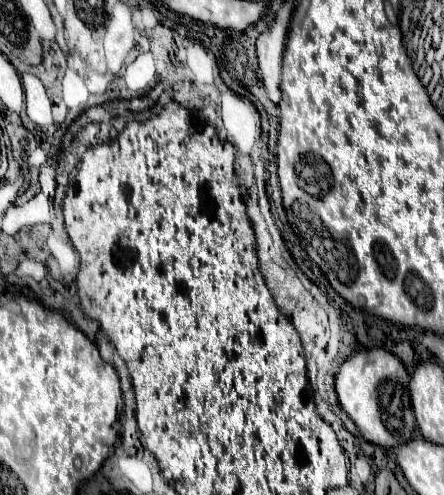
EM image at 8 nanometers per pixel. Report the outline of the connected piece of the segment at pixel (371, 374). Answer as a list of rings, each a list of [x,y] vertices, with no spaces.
[[[377,346],[359,350],[349,356],[335,376],[335,392],[341,408],[357,424],[365,440],[383,448],[393,448],[395,444],[409,442],[415,432],[415,416],[411,410],[407,384],[409,374],[401,360],[385,348]]]

